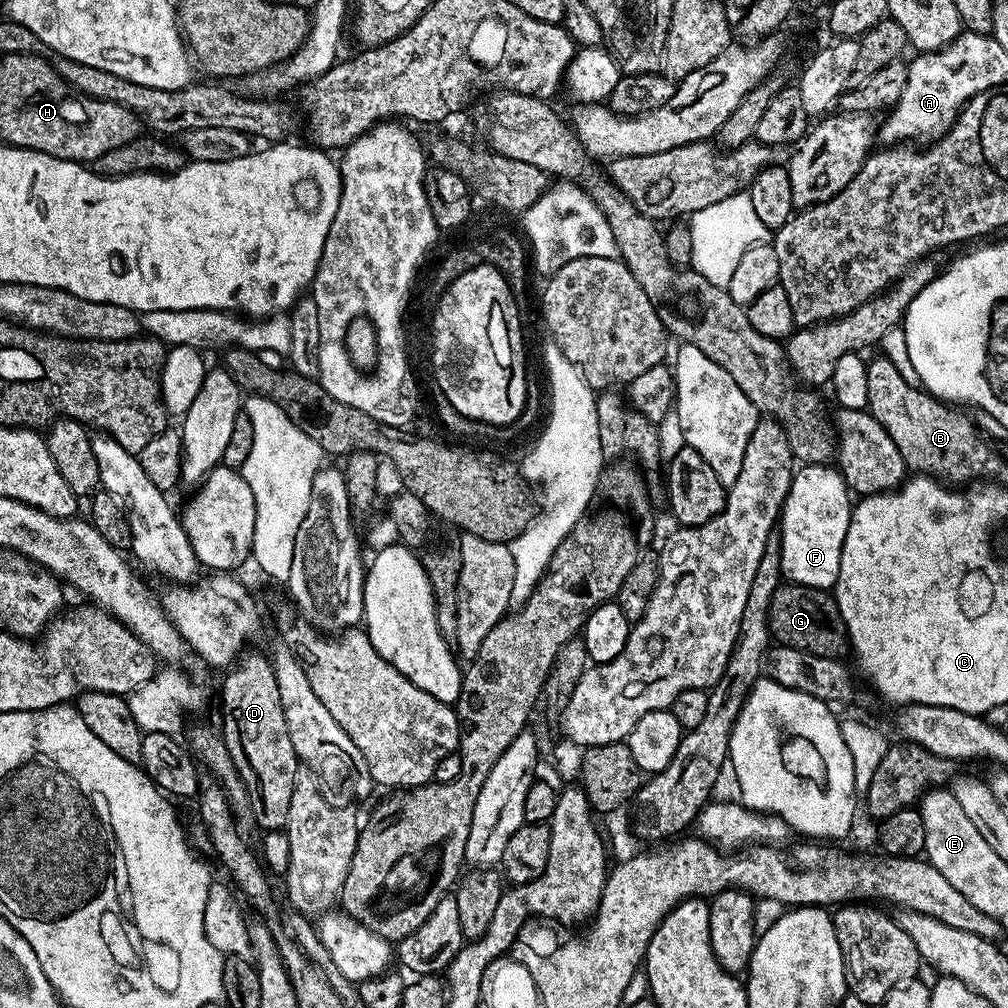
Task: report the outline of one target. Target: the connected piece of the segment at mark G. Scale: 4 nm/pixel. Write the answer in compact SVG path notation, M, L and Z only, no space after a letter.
M781 582L774 598L770 598L768 631L777 645L793 647L810 655L828 659L843 657L849 651L848 627L838 610L838 602L831 591L811 588L805 584Z

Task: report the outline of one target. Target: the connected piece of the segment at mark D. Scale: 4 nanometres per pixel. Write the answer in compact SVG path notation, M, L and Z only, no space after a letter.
M248 650L228 674L220 688L226 748L245 783L257 829L283 829L290 814L290 794L294 794L298 761L294 742L290 742L290 730L286 730L286 714L282 714L276 671L267 655Z

